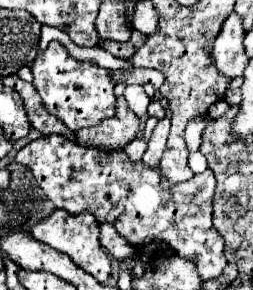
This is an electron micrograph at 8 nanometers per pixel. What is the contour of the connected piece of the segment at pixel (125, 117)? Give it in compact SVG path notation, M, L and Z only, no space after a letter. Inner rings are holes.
M120 96L116 102L116 114L112 118L106 118L104 122L100 122L100 126L78 130L76 138L80 146L112 152L132 142L136 138L138 126L140 118L128 108L124 96Z

